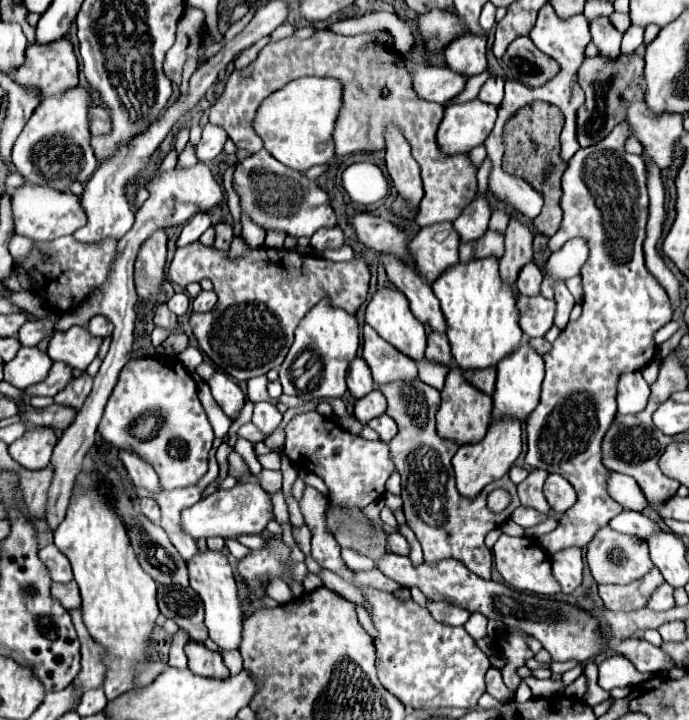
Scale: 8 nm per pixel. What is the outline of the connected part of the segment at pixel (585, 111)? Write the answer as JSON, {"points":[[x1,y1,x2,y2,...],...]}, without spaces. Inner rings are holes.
{"points":[[638,53,630,55,620,55,616,61,608,61,606,57,594,55,588,57,578,75,578,83,586,93,586,103,578,111,578,143,580,147,590,147,598,141,602,141,618,123,624,121,624,107,620,105,620,97,632,99,632,101,642,101,642,69,644,69,644,59]]}

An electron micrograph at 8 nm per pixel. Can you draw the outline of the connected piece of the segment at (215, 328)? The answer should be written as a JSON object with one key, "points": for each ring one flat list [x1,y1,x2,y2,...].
{"points":[[200,241,190,243,182,249,176,249,172,259,168,279,178,285,188,285,194,281,210,279,214,283,214,291,218,295,218,303,210,313,192,313,190,325,198,339,200,349,214,361,214,365,226,371,236,381,248,381,258,375,266,375,270,369,280,367,294,339,294,329,302,321,302,317,322,299,328,299,332,307,340,307,346,313,356,313,358,307,366,301,370,267,362,257,354,257,348,263,334,263,320,255,304,255,298,251,286,249,264,249,246,245,244,255,232,259,228,251,200,245]]}

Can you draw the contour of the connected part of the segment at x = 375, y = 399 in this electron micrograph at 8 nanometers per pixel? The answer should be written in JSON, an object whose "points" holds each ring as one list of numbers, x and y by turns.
{"points":[[372,389,368,395,356,399,356,405,354,405,354,417,364,425,370,419,382,415,384,411,386,411,386,401,384,401,384,395,380,393,380,389]]}

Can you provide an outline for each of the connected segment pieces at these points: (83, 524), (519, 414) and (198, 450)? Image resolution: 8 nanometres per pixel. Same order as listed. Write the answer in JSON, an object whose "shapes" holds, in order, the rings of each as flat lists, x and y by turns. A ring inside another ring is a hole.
{"shapes":[[[80,493,78,497,74,497,74,501,68,505,64,521,54,531,54,543,62,553,68,555,68,559,72,563,74,579,76,579,76,583,80,587,80,595,82,595,80,609,84,615,84,625,88,627,92,639,106,649,104,693,106,693,106,699,112,701,118,695,136,687,136,675,138,675,136,665,150,661,148,647,152,645,152,631,154,631,156,619,160,615,158,605,156,605,156,583,140,567,120,517,114,513,114,509,110,505,106,505,106,499,100,499,100,493,98,493,98,497,96,497,96,493]],[[522,341,520,349,516,349,516,353,510,353,508,357,504,357,496,369,498,369,498,381,496,381,496,391,492,395,492,399,494,399,492,415,526,419,528,413,538,405,538,399,540,399,540,383,544,379,542,355,538,355,530,347,528,341]],[[156,355,130,361,120,371,120,379,106,403,102,421,98,425,98,433,102,435,104,443,116,449,130,449,130,453,136,453,138,457,148,461,158,473,164,490,196,485,208,471,208,453,214,441,212,425,196,391,196,381,178,357],[146,413,156,415,160,419,160,427,152,439,140,441,132,435,132,425,140,415],[174,441,180,441,180,457,172,457,168,451]]]}

